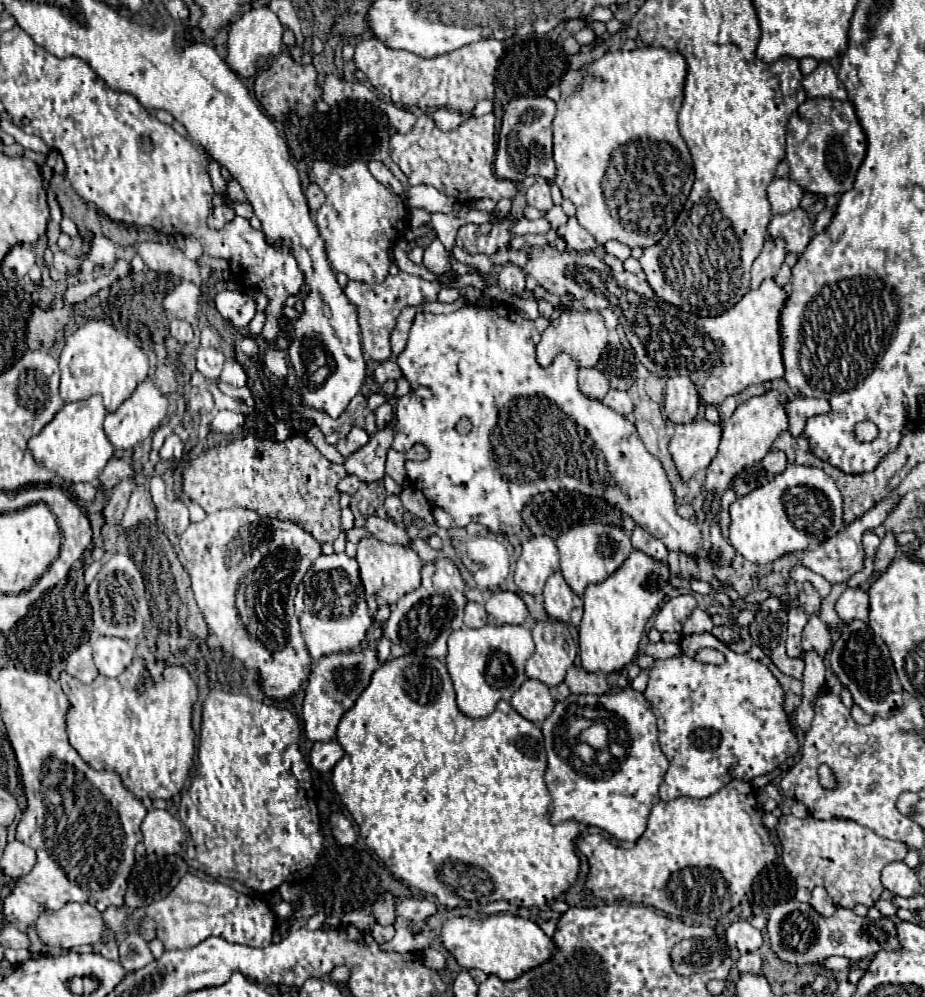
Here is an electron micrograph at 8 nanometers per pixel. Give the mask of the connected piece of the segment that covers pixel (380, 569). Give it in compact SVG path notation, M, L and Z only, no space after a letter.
M365 537L357 545L355 559L359 563L359 575L361 575L361 583L365 587L365 599L367 599L371 613L377 611L379 607L395 605L399 601L399 597L403 597L419 587L423 561L411 547L405 547L399 543L389 545L375 537Z

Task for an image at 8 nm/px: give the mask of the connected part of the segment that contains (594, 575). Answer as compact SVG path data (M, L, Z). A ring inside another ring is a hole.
M587 523L587 525L577 525L577 527L569 529L567 533L563 533L557 539L557 549L561 553L561 573L567 581L567 585L577 595L583 595L587 585L601 583L633 551L631 541L625 535L625 531L621 527L605 525L605 523Z

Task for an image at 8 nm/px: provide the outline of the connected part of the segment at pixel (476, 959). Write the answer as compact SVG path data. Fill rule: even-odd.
M497 913L483 919L451 917L441 927L441 943L463 969L481 969L487 975L497 975L501 981L517 979L521 973L541 965L553 953L553 941L539 925L509 913Z

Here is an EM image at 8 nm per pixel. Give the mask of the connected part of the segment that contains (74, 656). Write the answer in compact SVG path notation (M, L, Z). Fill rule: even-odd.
M85 643L81 645L77 651L73 651L69 657L67 657L67 665L65 665L65 671L79 679L81 683L91 683L95 677L97 677L97 667L93 663L93 657L91 657L91 645Z

